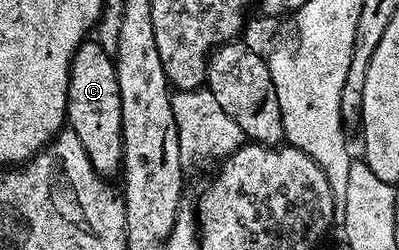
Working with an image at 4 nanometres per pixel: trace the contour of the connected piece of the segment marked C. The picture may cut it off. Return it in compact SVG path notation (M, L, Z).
M87 39L75 51L69 72L68 128L79 135L95 171L106 179L120 174L123 153L123 107L119 99L119 79L114 58L96 40Z

